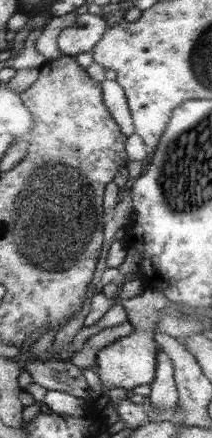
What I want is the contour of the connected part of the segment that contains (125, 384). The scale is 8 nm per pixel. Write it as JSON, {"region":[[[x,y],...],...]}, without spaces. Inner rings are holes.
{"region":[[[146,287],[139,295],[121,299],[119,302],[128,315],[128,320],[133,325],[131,334],[116,339],[96,354],[97,375],[101,380],[103,398],[107,398],[107,392],[113,387],[119,389],[132,389],[139,385],[150,385],[155,379],[157,365],[157,350],[159,345],[153,339],[154,329],[162,319],[163,314],[159,311],[164,307],[174,307],[175,303],[164,296],[159,290]]]}

